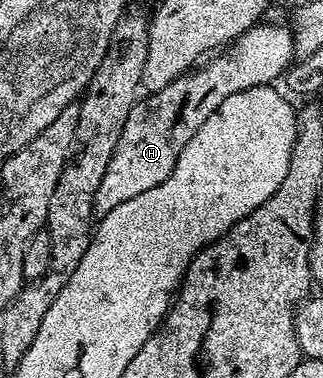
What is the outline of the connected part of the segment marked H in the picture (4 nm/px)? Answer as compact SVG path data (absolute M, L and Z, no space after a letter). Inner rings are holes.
M263 23L249 28L219 53L213 54L207 60L209 63L205 67L200 65L189 70L161 91L145 94L133 105L126 119L126 125L122 128L121 136L118 137L118 143L114 146L110 163L106 166L102 181L98 184L98 191L94 193L92 206L97 216L103 217L106 213L110 213L110 209L118 209L122 201L134 201L138 193L146 193L162 185L162 181L166 181L176 167L178 157L182 149L186 149L190 137L194 137L194 133L202 129L202 125L217 111L222 101L226 101L226 97L234 93L242 93L251 87L266 87L275 84L277 82L275 79L280 73L283 70L284 73L291 66L289 63L295 56L295 36L292 29L286 25L282 27L276 23Z

